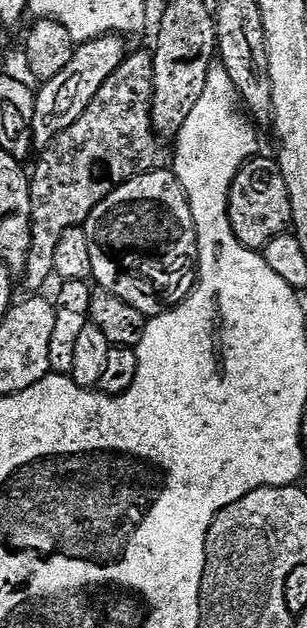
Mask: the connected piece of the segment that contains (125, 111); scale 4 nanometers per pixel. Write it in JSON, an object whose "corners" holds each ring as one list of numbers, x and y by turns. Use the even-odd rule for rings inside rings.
{"corners":[[149,50,127,54,126,59,112,73,88,109,71,128,64,130,46,150,38,155,38,168,30,175,30,196,32,197,32,245,28,249,28,261,24,272,27,292,38,293,54,275,56,245,70,227,81,227,86,218,120,185,155,170,162,159,162,147,158,134,152,125,152,103,154,97,154,57]]}

